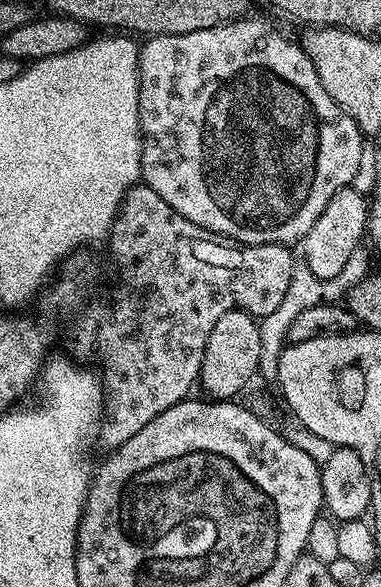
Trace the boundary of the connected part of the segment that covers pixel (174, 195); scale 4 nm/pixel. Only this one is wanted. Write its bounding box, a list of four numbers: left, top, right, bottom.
[137,16,363,246]

